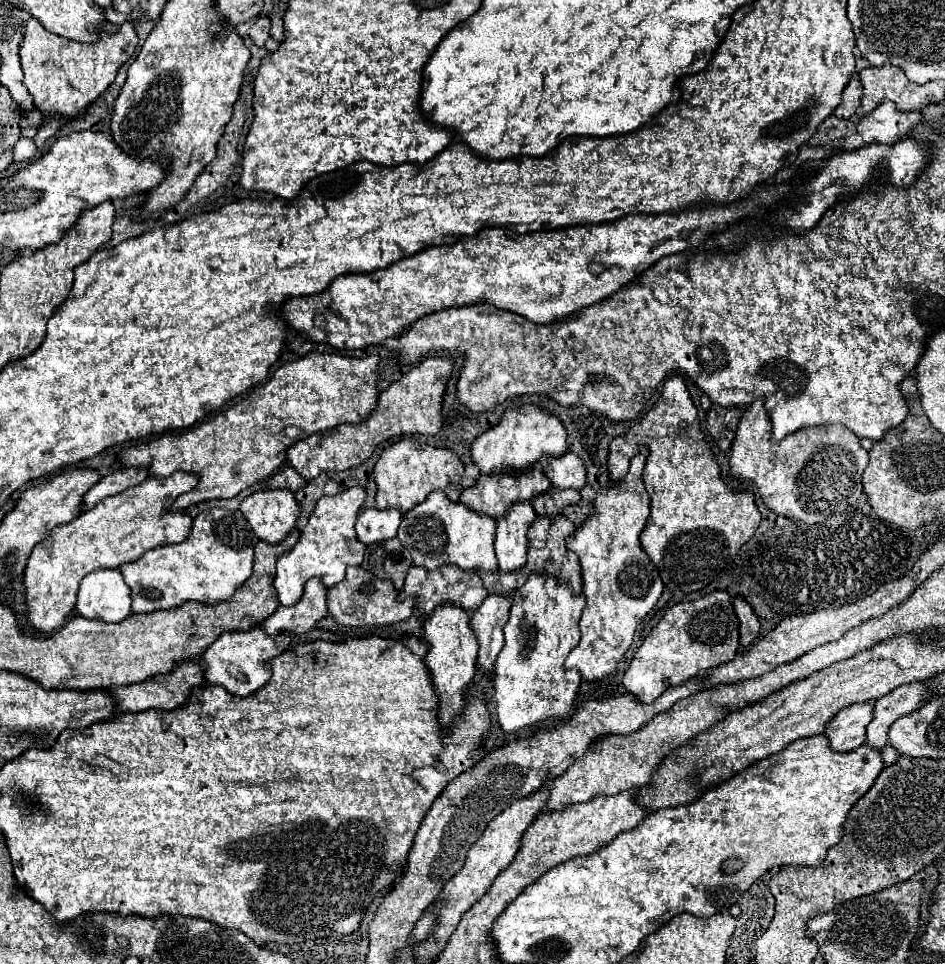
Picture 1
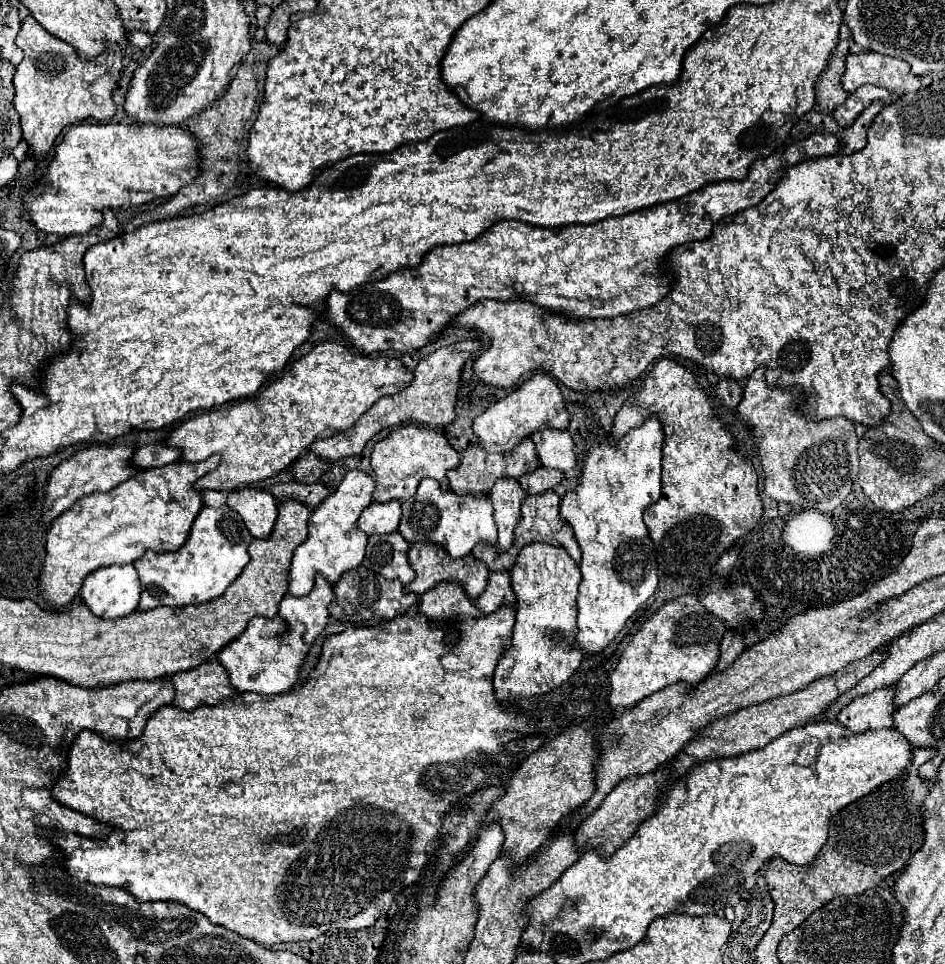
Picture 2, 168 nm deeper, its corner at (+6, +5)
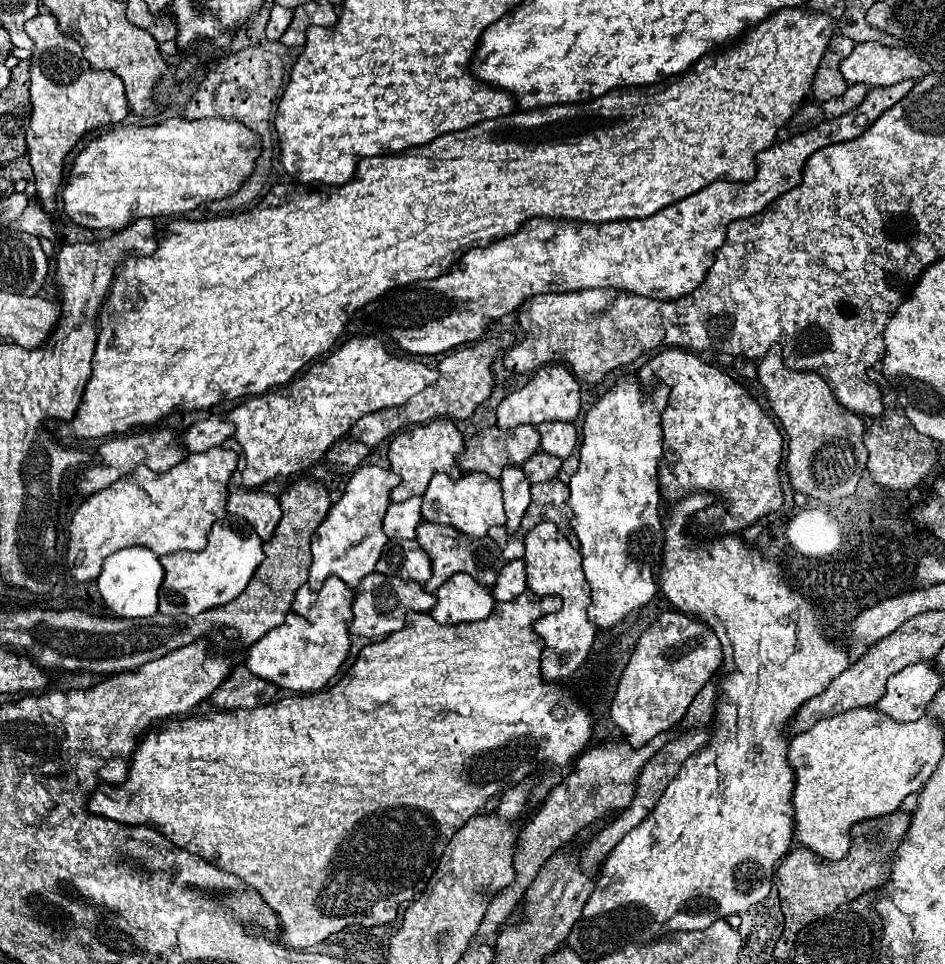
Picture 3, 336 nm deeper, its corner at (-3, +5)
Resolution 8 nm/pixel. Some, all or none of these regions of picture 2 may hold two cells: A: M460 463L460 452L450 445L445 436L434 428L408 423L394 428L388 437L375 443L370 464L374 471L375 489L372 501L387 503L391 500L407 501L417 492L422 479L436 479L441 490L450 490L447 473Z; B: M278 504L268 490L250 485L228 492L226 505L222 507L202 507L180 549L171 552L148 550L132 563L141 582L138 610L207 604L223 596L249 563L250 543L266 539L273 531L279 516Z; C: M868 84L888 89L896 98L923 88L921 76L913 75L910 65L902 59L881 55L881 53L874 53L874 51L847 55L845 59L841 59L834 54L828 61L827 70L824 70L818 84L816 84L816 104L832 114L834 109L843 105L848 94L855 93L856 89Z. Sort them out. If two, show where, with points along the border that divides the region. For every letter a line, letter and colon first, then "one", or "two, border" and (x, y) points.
A: one
B: two, border (226, 505), (230, 506), (239, 515), (254, 539)
C: two, border (845, 59), (845, 68), (841, 82), (842, 87), (848, 93)

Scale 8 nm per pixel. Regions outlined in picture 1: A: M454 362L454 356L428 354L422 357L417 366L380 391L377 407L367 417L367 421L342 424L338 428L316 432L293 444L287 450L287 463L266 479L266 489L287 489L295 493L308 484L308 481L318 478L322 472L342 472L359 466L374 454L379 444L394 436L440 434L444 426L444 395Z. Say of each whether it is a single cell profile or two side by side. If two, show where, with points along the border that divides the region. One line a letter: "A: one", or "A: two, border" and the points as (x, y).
A: two, border (287, 463), (292, 465), (308, 480)

